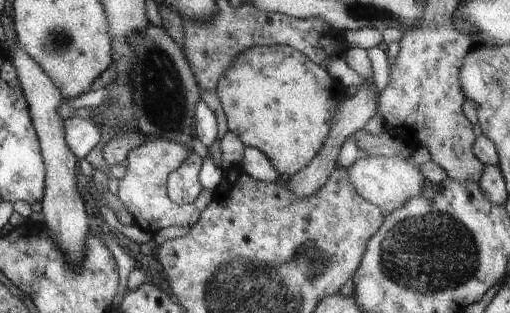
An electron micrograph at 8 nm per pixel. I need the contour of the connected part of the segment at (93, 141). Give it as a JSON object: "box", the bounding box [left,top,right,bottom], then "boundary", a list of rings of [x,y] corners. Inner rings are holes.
{"box":[63,118,101,159],"boundary":[[[89,118],[63,119],[66,126],[67,145],[74,150],[75,157],[83,159],[101,141],[101,129]]]}

